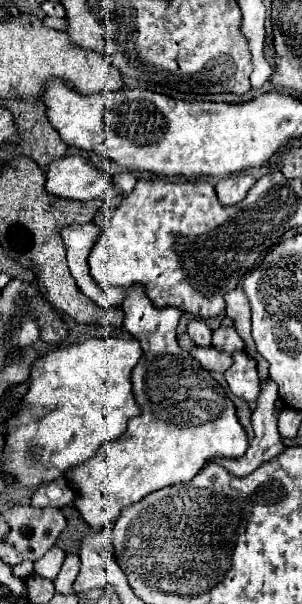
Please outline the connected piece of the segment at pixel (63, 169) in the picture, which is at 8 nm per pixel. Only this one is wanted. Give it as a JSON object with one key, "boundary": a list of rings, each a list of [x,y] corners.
{"boundary":[[[82,156],[52,160],[46,170],[46,192],[78,202],[100,198],[110,188],[110,176],[90,166]]]}

